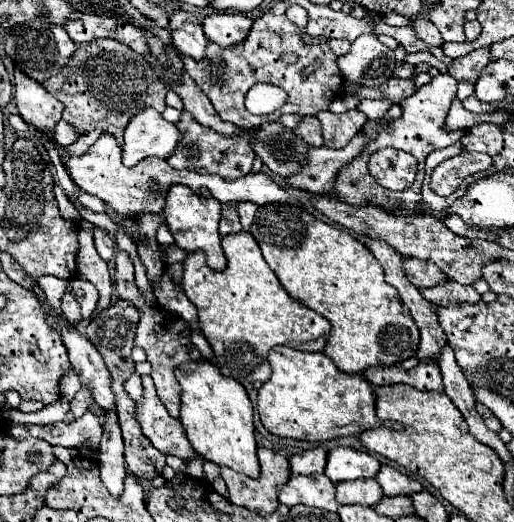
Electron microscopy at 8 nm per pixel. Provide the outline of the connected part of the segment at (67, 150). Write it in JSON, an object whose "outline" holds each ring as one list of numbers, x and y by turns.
{"outline":[[96,129,87,135,81,135,76,142,69,146,60,147,60,156,75,155,80,156,87,152,89,146,91,146,103,133,103,130]]}

